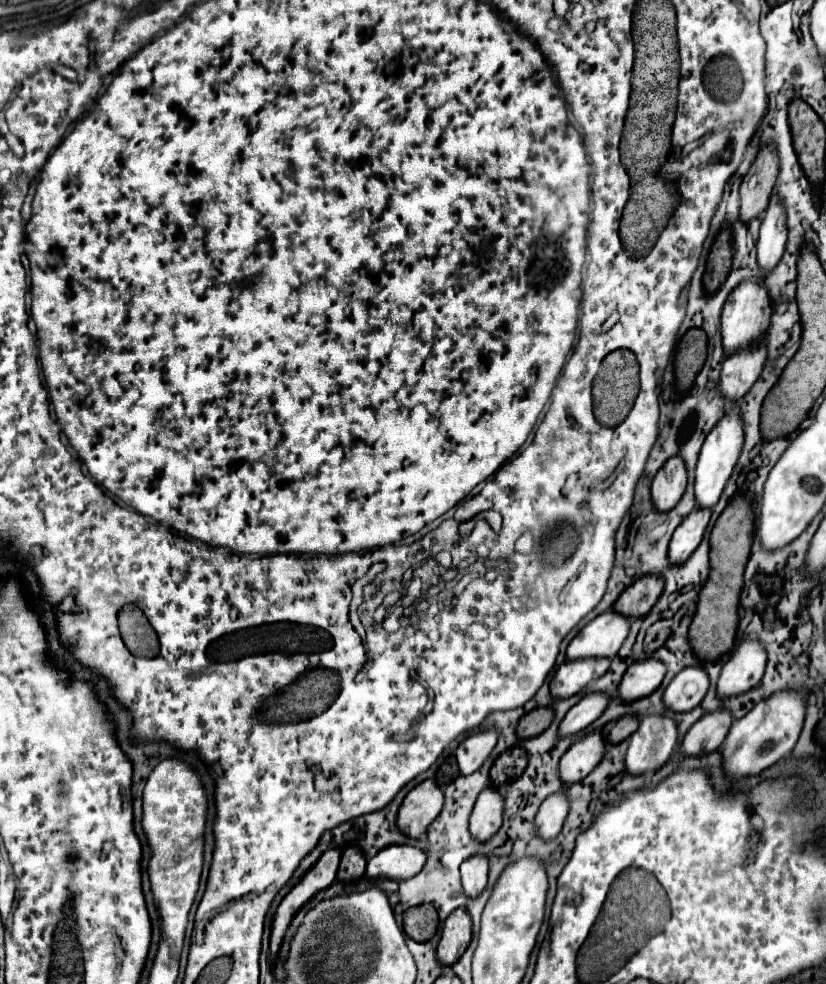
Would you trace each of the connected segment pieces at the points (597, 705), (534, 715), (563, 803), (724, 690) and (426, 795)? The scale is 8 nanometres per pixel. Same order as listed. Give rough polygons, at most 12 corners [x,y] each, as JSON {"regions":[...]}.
{"regions":[[[602,692],[582,698],[560,722],[558,736],[574,736],[604,712]],[[536,708],[522,716],[516,736],[528,740],[552,722],[550,708]],[[564,792],[548,796],[534,820],[536,836],[560,834],[568,800]],[[746,638],[724,662],[716,696],[754,688],[766,668],[758,640]],[[424,780],[398,810],[398,828],[420,838],[444,804],[442,790]]]}

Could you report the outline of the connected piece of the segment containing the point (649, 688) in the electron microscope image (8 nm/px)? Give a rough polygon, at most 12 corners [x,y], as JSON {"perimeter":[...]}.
{"perimeter":[[658,660],[634,662],[616,690],[628,702],[660,688],[666,668]]}

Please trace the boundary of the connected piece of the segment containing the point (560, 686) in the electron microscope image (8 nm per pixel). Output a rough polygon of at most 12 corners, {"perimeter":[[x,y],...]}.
{"perimeter":[[610,660],[564,662],[552,698],[570,698],[600,678]]}

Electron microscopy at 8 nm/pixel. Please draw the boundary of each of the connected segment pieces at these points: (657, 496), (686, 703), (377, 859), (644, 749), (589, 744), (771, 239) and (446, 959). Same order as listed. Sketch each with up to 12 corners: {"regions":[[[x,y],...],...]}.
{"regions":[[[670,458],[652,480],[656,512],[670,512],[686,490],[682,458]],[[702,666],[684,668],[664,690],[662,702],[690,712],[708,690]],[[388,846],[366,866],[366,878],[408,880],[426,862],[412,846]],[[646,716],[630,736],[626,772],[660,770],[678,742],[676,724]],[[600,732],[572,744],[560,760],[562,784],[576,784],[602,760]],[[772,196],[760,226],[758,266],[772,272],[786,246],[786,214]],[[454,910],[444,922],[438,962],[454,966],[472,936],[470,916]]]}

